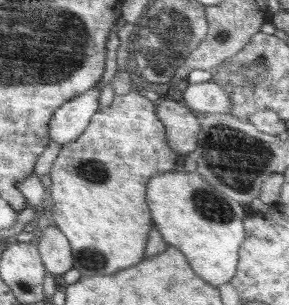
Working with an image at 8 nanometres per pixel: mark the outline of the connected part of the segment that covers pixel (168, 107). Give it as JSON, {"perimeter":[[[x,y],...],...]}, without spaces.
{"perimeter":[[[165,98],[156,103],[155,114],[164,124],[170,149],[178,154],[192,155],[200,134],[199,114],[176,100]]]}

